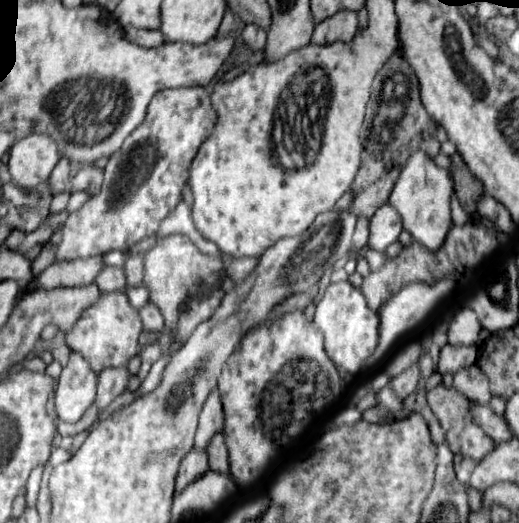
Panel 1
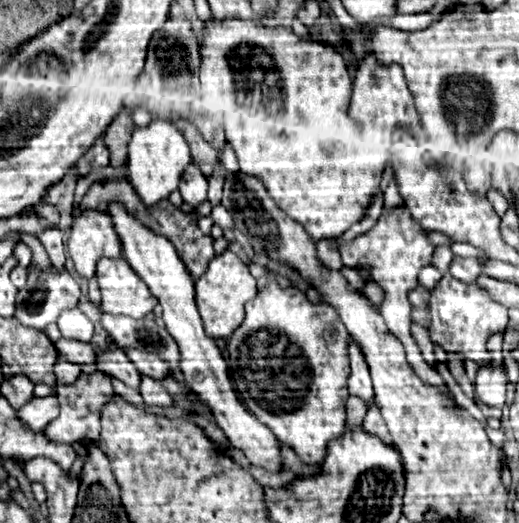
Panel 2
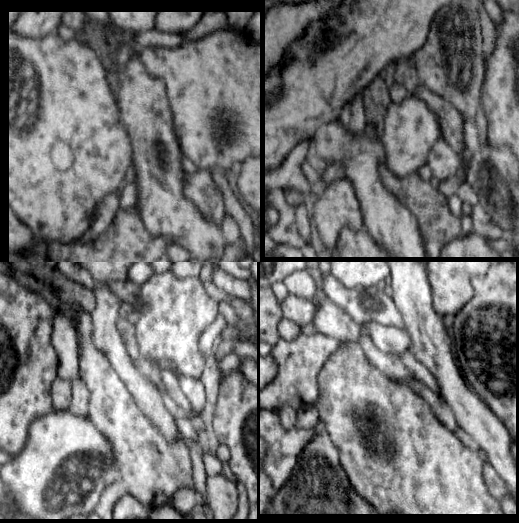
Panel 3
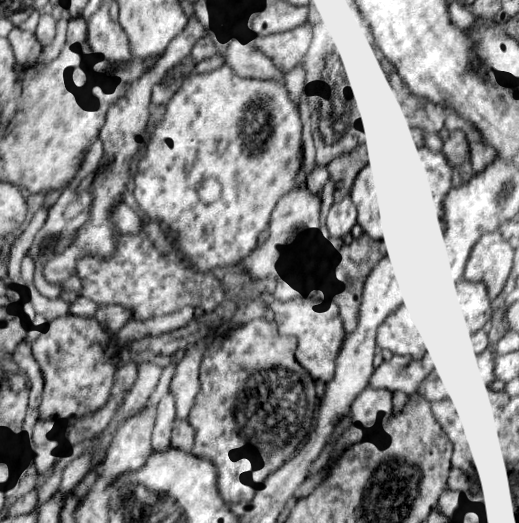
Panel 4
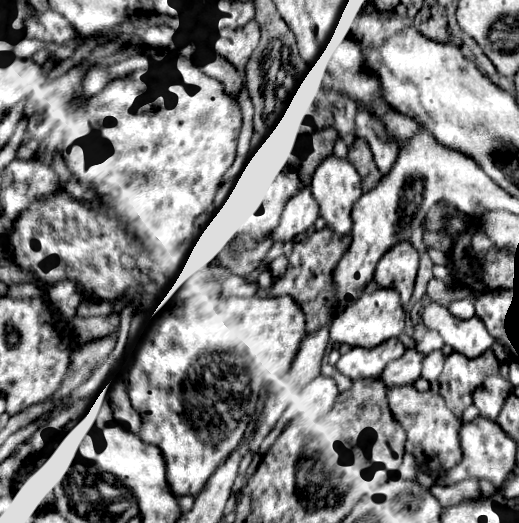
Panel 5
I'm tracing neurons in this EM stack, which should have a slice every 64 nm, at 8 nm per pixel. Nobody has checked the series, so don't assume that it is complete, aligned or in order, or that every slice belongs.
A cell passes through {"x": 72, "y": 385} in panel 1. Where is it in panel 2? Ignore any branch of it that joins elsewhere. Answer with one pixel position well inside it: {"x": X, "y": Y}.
{"x": 492, "y": 381}

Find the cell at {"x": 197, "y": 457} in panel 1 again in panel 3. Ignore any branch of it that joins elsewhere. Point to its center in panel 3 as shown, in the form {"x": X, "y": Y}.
{"x": 80, "y": 395}

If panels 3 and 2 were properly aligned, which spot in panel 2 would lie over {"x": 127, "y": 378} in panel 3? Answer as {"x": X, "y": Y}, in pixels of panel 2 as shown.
{"x": 422, "y": 384}

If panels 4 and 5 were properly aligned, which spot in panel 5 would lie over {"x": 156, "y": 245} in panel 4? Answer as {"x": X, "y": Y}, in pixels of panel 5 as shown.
{"x": 89, "y": 218}

